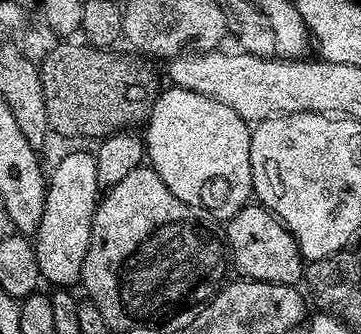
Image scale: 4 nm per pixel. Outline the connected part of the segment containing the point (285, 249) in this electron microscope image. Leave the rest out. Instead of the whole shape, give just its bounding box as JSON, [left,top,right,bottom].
[226,204,306,286]

